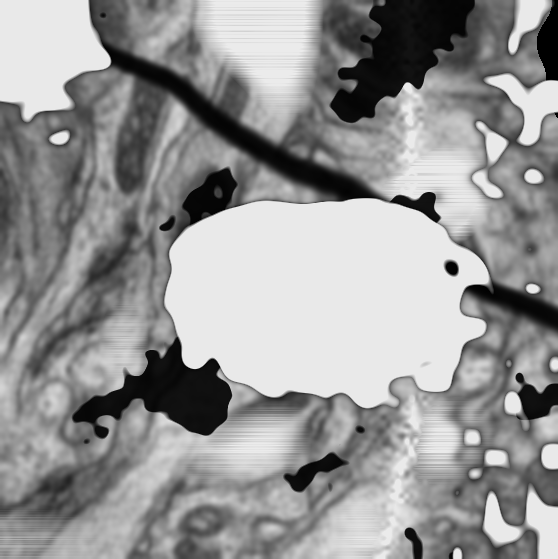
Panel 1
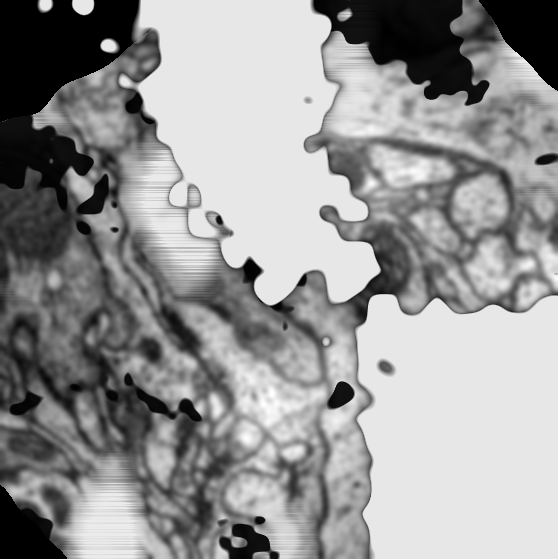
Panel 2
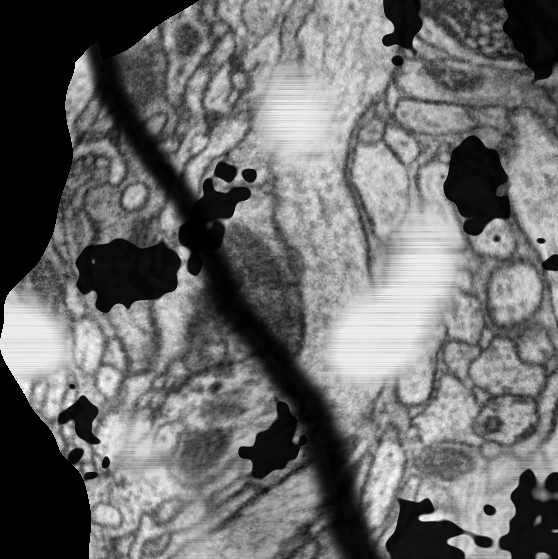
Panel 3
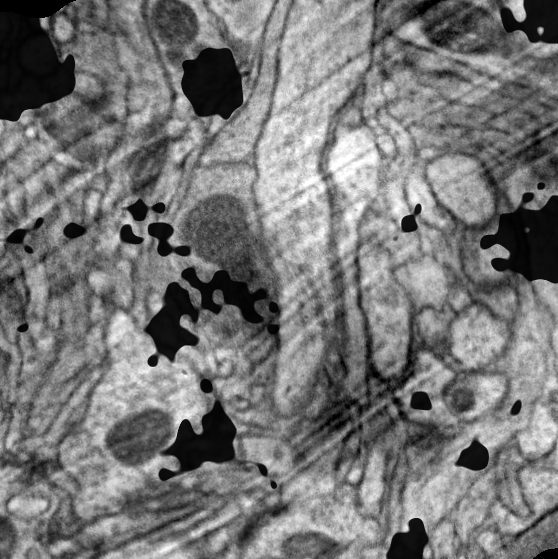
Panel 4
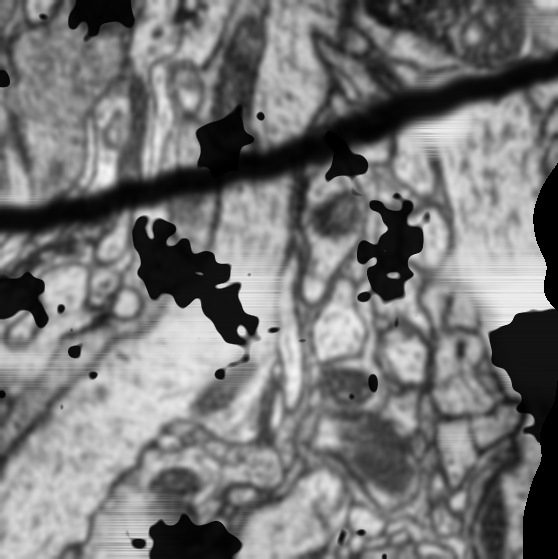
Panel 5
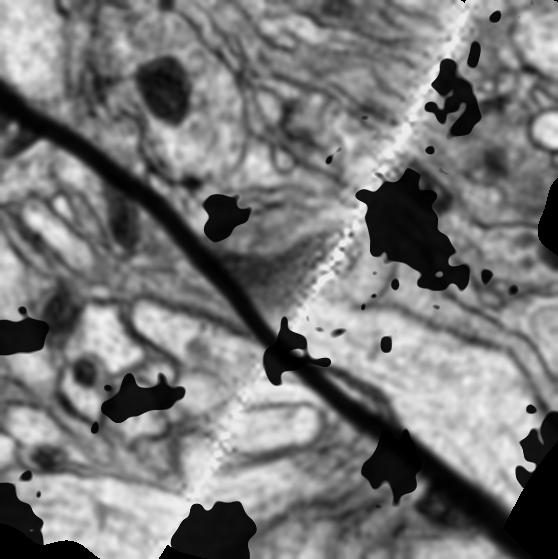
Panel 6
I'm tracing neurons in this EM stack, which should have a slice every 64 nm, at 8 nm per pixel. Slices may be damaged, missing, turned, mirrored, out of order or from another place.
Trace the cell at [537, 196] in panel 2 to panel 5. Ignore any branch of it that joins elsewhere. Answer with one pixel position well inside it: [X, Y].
[464, 314]

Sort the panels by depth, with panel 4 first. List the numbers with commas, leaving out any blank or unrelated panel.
4, 6, 3, 1, 5, 2

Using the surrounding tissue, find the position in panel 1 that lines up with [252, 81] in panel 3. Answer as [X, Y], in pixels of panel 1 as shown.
[208, 67]

